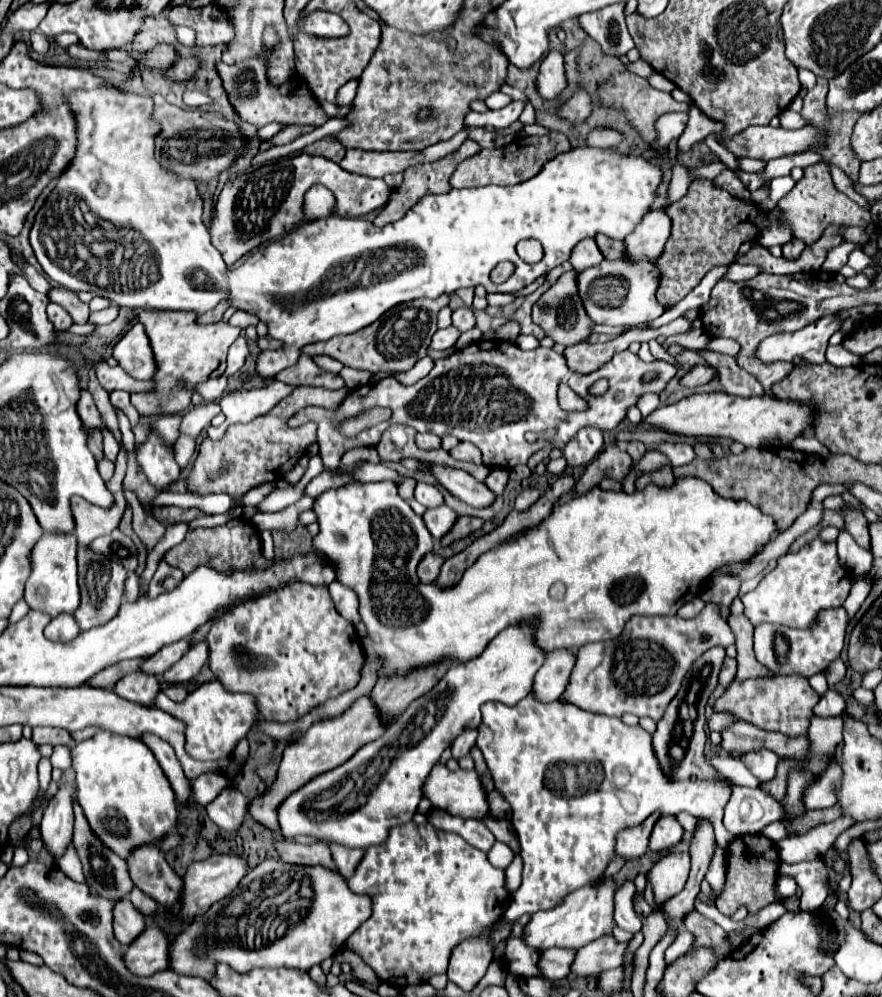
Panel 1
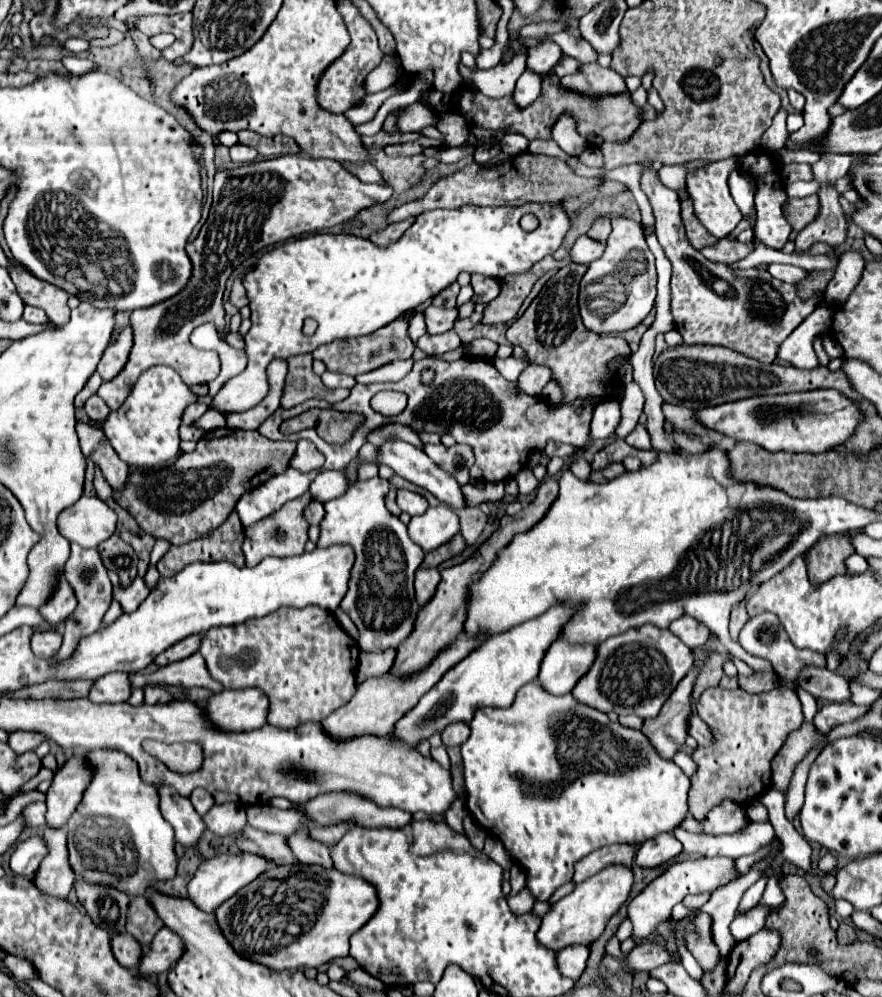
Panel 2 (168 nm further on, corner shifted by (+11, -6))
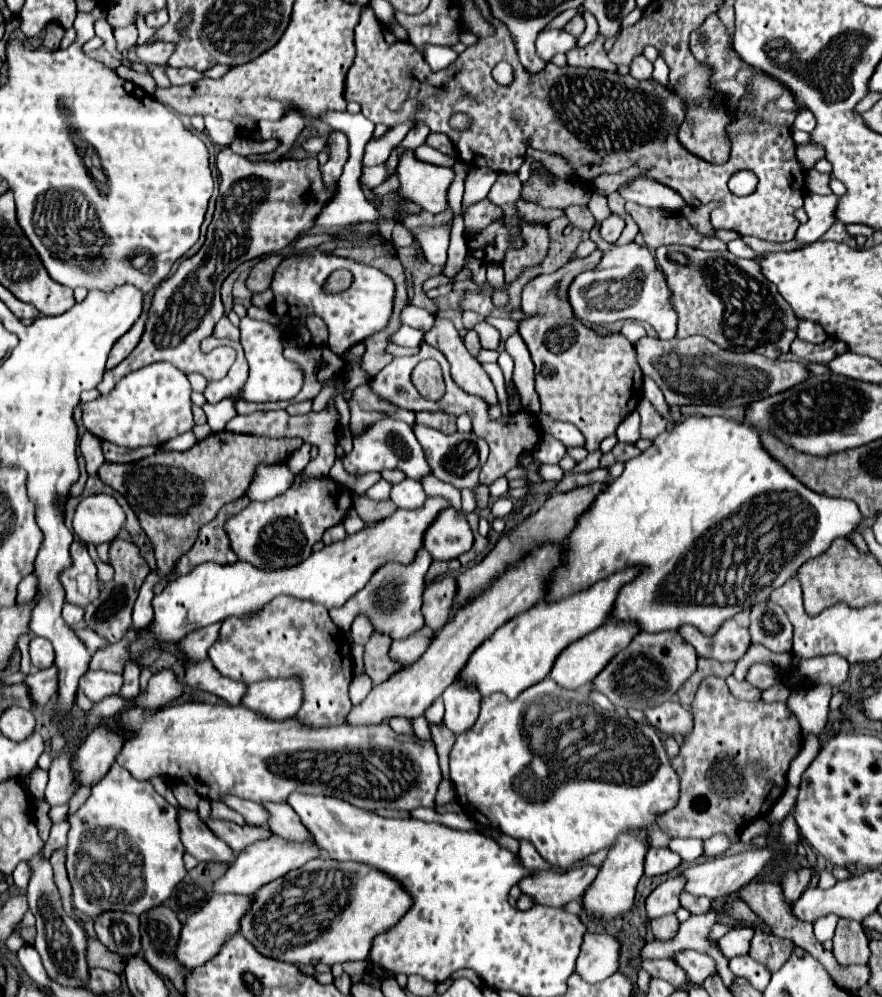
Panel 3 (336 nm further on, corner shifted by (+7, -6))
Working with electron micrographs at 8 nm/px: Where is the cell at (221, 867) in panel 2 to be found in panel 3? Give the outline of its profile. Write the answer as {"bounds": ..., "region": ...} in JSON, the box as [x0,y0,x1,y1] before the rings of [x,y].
{"bounds":[213,834,321,894],"region":[[[271,834],[267,840],[259,840],[247,848],[243,848],[243,852],[239,852],[235,864],[225,872],[225,876],[221,880],[215,882],[213,890],[215,892],[231,892],[231,894],[255,894],[263,884],[283,878],[287,872],[305,866],[309,860],[313,860],[317,856],[321,856],[321,850],[317,844],[289,842],[277,834]]]}

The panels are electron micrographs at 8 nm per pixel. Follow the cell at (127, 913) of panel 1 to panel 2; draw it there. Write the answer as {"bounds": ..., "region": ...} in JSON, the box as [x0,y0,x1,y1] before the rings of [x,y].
{"bounds":[111,932,141,968],"region":[[[119,932],[119,936],[111,936],[111,948],[119,964],[127,968],[135,968],[141,958],[141,944],[127,932]]]}

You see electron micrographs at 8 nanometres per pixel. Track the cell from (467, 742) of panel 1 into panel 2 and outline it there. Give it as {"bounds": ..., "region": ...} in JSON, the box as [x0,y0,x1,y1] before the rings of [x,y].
{"bounds":[441,724,469,748],"region":[[[451,724],[441,732],[443,738],[443,746],[445,748],[453,748],[453,746],[461,746],[469,736],[469,726],[467,724]]]}

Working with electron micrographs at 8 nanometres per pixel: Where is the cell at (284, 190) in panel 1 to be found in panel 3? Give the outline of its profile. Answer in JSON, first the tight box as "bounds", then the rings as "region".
{"bounds":[97,146,335,394],"region":[[[227,146],[217,154],[215,164],[221,172],[221,184],[213,222],[207,230],[207,240],[195,256],[183,260],[177,272],[159,286],[141,342],[117,368],[105,370],[103,380],[97,384],[101,394],[109,392],[129,372],[153,362],[169,362],[185,374],[199,372],[209,382],[227,376],[227,370],[235,360],[235,350],[231,346],[219,346],[211,354],[203,354],[199,350],[201,340],[211,336],[215,324],[225,316],[219,296],[223,280],[239,264],[287,248],[301,232],[313,226],[319,212],[335,196],[335,192],[325,190],[315,156],[303,160],[251,164],[247,158],[237,156]]]}

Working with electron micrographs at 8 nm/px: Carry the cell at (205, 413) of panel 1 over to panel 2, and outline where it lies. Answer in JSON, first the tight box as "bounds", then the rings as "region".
{"bounds":[191,408,225,430],"region":[[[209,408],[201,418],[197,418],[193,424],[191,424],[193,428],[201,428],[201,430],[215,430],[215,428],[219,428],[219,426],[225,426],[225,418],[219,414],[219,412],[215,412],[213,408]]]}

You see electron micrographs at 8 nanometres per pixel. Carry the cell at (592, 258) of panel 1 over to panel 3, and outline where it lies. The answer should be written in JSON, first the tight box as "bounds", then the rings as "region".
{"bounds":[601,214,625,244],"region":[[[611,214],[609,218],[605,218],[601,222],[601,236],[603,236],[605,242],[611,242],[613,244],[621,236],[623,228],[625,228],[625,220],[619,214]]]}

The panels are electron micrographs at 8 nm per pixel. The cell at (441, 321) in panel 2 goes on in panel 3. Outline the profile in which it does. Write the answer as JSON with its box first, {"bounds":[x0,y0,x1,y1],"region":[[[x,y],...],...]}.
{"bounds":[401,304,435,330],"region":[[[407,304],[401,312],[401,324],[407,324],[411,328],[417,328],[417,330],[431,330],[433,326],[433,320],[435,316],[429,312],[429,310],[423,310],[423,308],[415,308],[411,304]]]}

